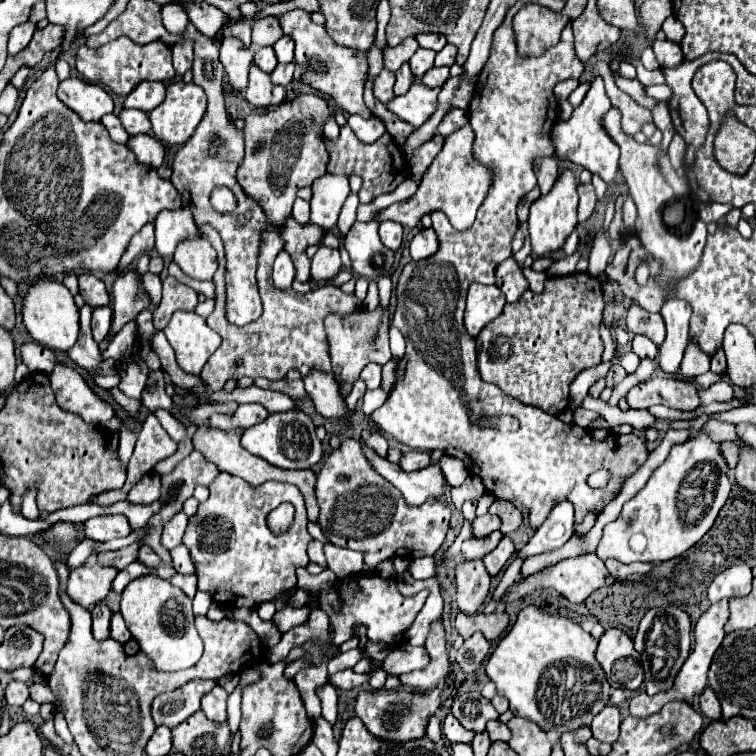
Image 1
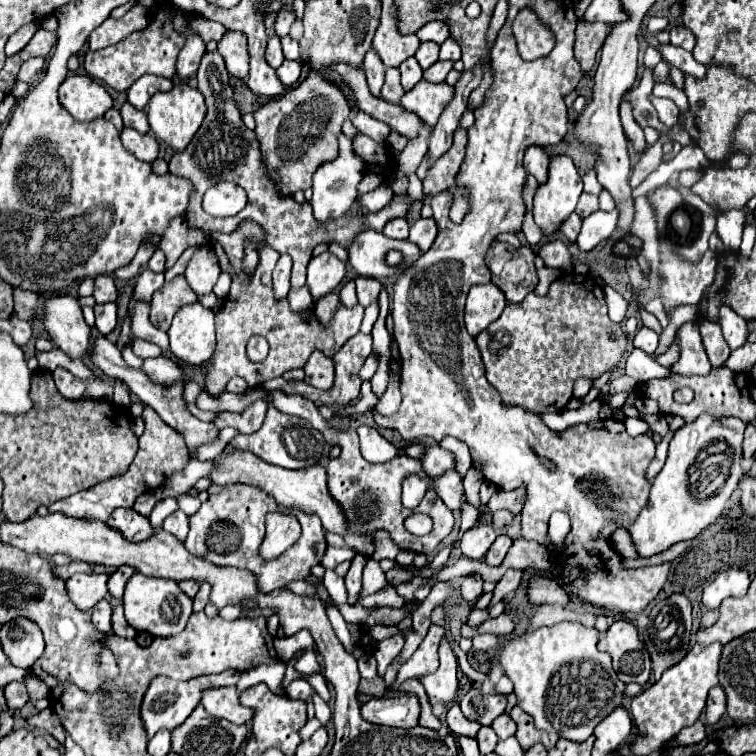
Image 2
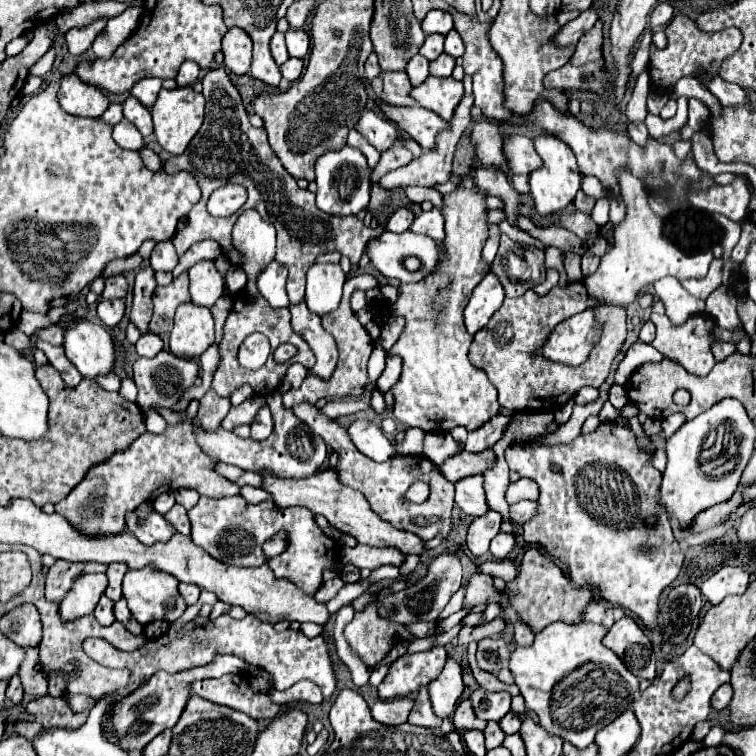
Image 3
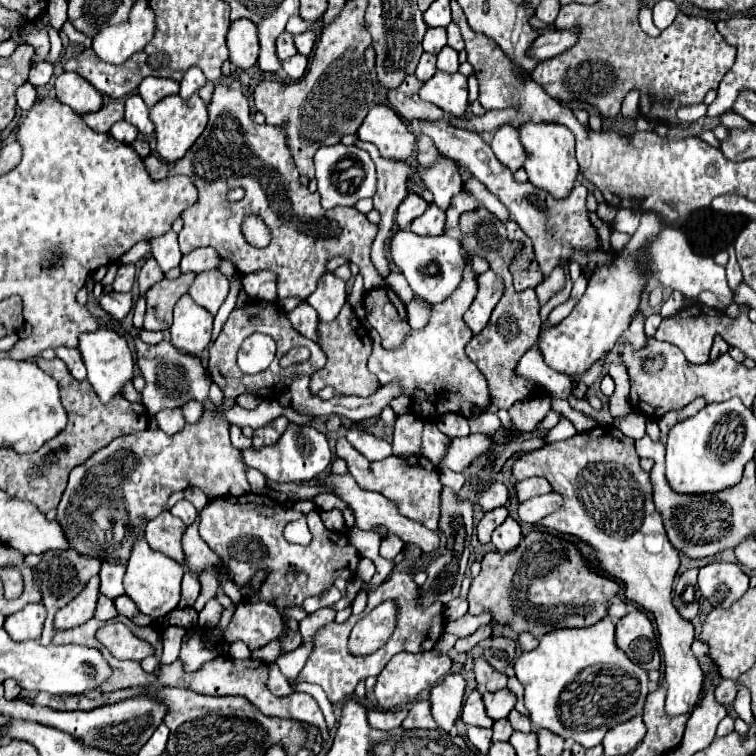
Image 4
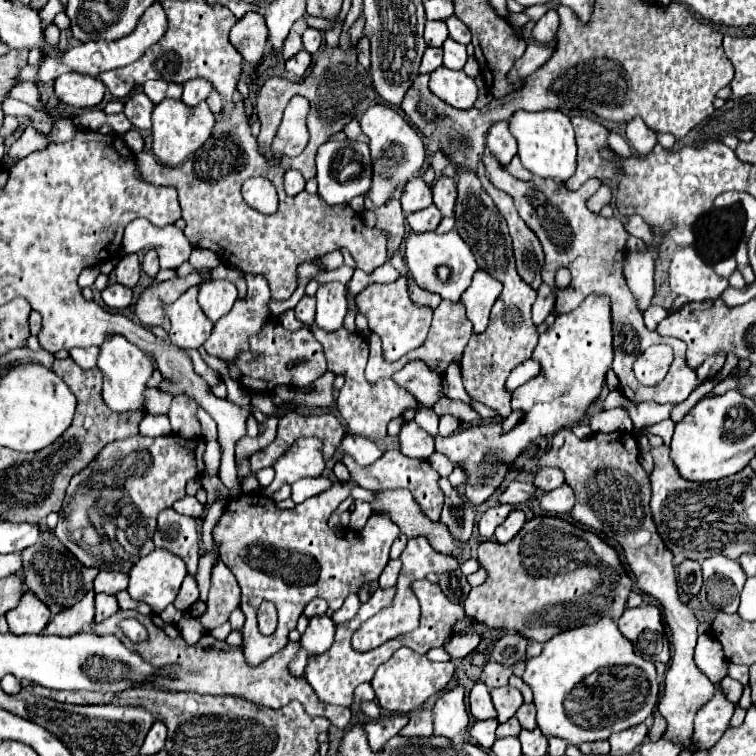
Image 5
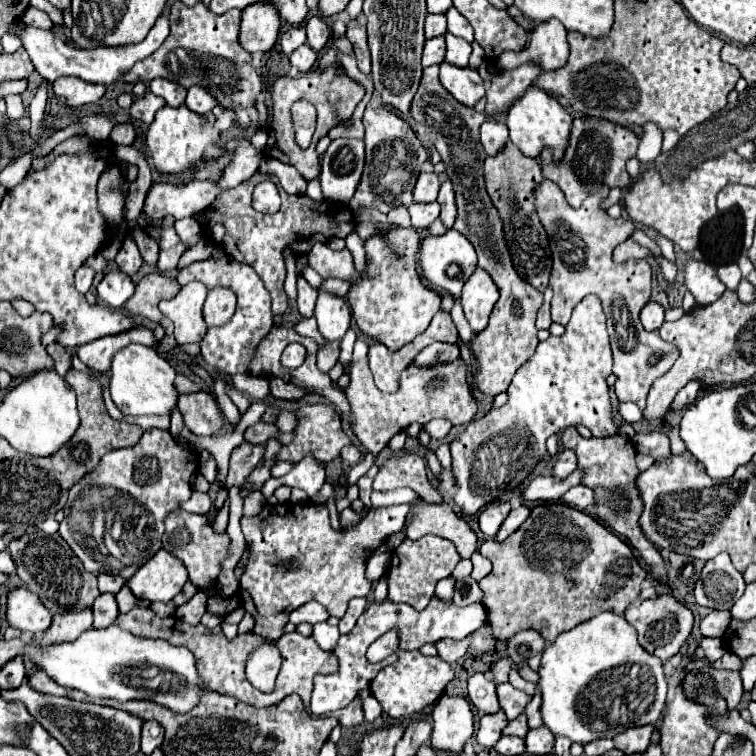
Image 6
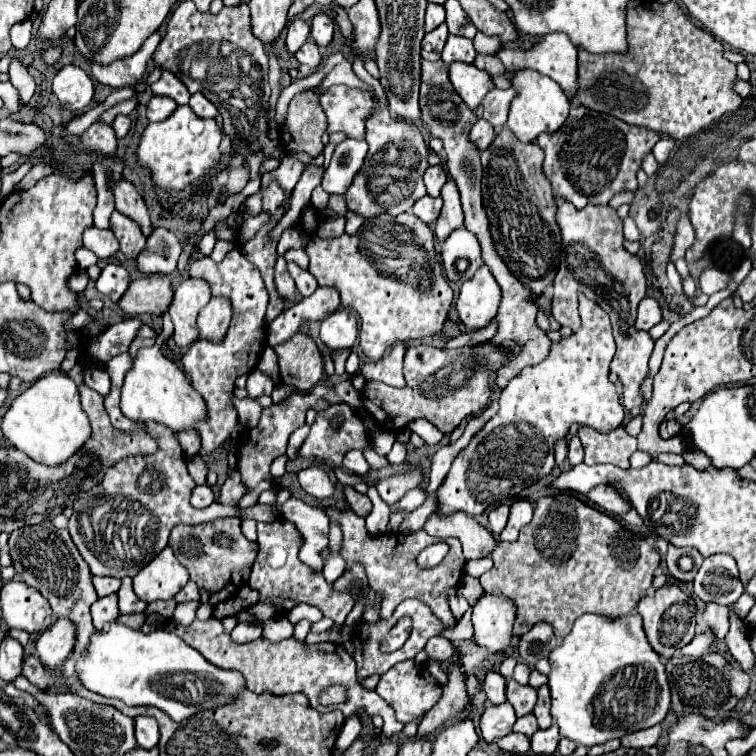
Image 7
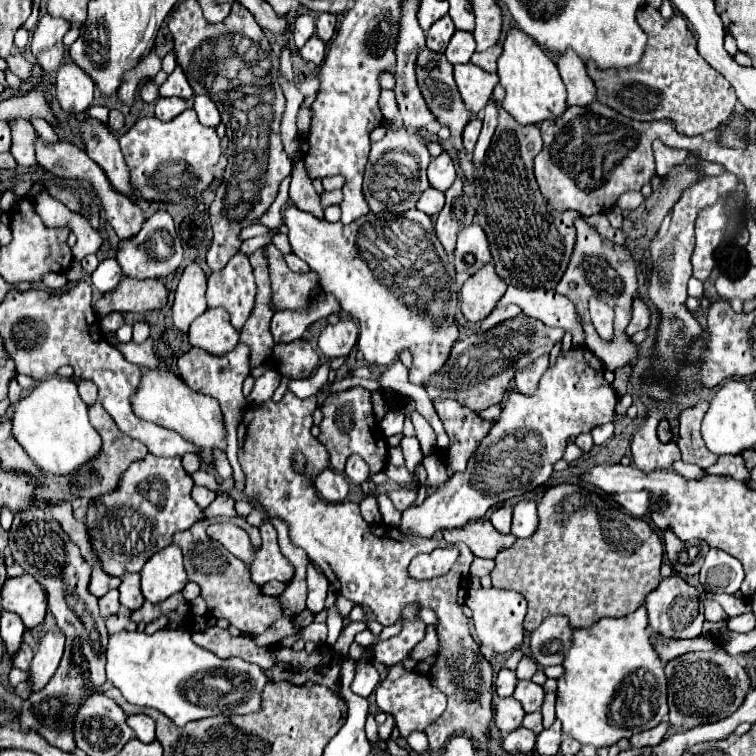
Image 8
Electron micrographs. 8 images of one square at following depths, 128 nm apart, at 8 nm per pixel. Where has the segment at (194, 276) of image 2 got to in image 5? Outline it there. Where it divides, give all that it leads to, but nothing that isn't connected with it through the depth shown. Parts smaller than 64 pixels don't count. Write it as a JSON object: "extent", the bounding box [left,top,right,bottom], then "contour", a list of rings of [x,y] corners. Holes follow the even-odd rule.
{"extent":[198,280,238,322],"contour":[[[212,280],[200,284],[198,302],[210,322],[218,322],[222,316],[226,316],[232,310],[236,298],[238,298],[238,290],[228,280]]]}

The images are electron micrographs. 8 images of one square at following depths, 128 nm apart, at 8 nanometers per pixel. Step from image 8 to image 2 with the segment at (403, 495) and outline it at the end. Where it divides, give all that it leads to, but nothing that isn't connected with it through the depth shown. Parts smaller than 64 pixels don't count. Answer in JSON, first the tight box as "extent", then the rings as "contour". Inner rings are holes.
{"extent":[272,390,454,556],"contour":[[[276,390],[272,392],[272,398],[274,398],[274,406],[278,410],[282,410],[284,414],[292,414],[292,416],[300,416],[304,420],[308,420],[316,430],[320,430],[324,434],[324,440],[330,444],[330,446],[340,446],[342,454],[334,460],[328,462],[326,466],[326,472],[328,472],[328,490],[332,494],[332,498],[342,504],[342,508],[346,510],[346,516],[350,518],[352,526],[358,526],[360,532],[356,534],[350,534],[350,536],[344,536],[346,540],[346,546],[348,548],[354,548],[358,552],[362,552],[364,556],[370,556],[374,552],[374,544],[368,540],[368,538],[362,538],[362,532],[370,532],[370,530],[378,530],[378,528],[384,528],[390,532],[392,540],[404,548],[404,550],[414,550],[415,553],[430,554],[454,528],[454,516],[452,516],[452,510],[440,500],[440,496],[436,496],[436,490],[434,488],[428,488],[422,504],[416,508],[416,510],[408,510],[402,506],[400,502],[400,484],[404,482],[404,476],[410,476],[410,474],[416,474],[416,476],[424,476],[424,480],[432,480],[420,460],[416,458],[410,458],[410,456],[396,456],[388,462],[382,462],[382,464],[372,464],[368,460],[362,458],[360,454],[360,446],[358,446],[358,434],[356,430],[348,428],[348,430],[342,430],[342,428],[336,428],[332,426],[330,420],[324,420],[322,414],[318,412],[318,408],[310,402],[310,400],[304,400],[300,398],[300,394],[286,394],[282,390]],[[412,512],[424,512],[428,514],[432,520],[434,520],[434,528],[428,536],[414,536],[410,534],[406,528],[404,528],[404,518]]]}

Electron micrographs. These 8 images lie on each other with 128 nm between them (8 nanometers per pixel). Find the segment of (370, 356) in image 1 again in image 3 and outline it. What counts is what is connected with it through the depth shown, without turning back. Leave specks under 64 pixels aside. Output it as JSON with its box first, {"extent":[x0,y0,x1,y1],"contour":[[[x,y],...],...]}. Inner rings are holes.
{"extent":[282,274,378,408],"contour":[[[358,274],[354,278],[348,278],[344,284],[344,296],[342,302],[338,306],[336,312],[324,314],[322,316],[322,326],[326,332],[330,332],[338,344],[338,352],[340,352],[340,360],[338,366],[332,374],[330,380],[316,380],[316,376],[306,376],[306,380],[302,382],[302,386],[298,390],[288,390],[282,394],[284,400],[284,408],[292,408],[296,404],[308,402],[308,404],[316,404],[318,398],[344,398],[344,396],[360,396],[366,390],[368,384],[368,372],[366,372],[366,362],[374,349],[374,342],[370,338],[370,334],[366,332],[366,328],[356,320],[352,308],[350,308],[350,296],[354,290],[366,290],[366,286],[378,286],[378,280],[374,274]]]}

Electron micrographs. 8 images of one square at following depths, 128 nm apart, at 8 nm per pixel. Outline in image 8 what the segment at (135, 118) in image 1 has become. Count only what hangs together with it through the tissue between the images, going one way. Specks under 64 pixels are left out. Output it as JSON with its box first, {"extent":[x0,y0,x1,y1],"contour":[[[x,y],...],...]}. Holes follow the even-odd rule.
{"extent":[156,98,192,122],"contour":[[[158,98],[156,102],[156,118],[168,122],[172,118],[176,118],[178,114],[182,114],[184,110],[192,108],[192,98],[188,100],[180,100],[180,98]]]}

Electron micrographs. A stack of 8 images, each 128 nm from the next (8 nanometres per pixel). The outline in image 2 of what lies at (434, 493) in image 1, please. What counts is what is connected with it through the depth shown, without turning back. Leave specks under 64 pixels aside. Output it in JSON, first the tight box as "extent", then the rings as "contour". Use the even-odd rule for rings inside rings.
{"extent":[402,472,468,510],"contour":[[[446,472],[436,478],[438,496],[450,510],[460,510],[462,504],[468,504],[464,492],[464,478],[458,472]],[[408,476],[402,482],[402,504],[406,508],[416,508],[424,498],[426,490],[428,490],[428,484],[424,480],[420,480],[418,476]]]}

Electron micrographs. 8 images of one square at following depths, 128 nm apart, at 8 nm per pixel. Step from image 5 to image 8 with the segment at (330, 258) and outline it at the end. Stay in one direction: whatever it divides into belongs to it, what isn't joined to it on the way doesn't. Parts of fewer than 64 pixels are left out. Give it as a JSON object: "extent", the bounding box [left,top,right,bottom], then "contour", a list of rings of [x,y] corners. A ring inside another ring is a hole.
{"extent":[282,202,458,388],"contour":[[[290,202],[282,218],[288,226],[292,252],[320,274],[322,288],[336,296],[346,314],[356,318],[360,328],[358,350],[364,358],[370,364],[388,366],[404,350],[410,350],[410,382],[424,388],[448,362],[452,344],[458,340],[458,326],[454,324],[454,312],[458,310],[454,264],[444,252],[430,216],[412,208],[392,214],[392,220],[384,220],[384,228],[376,228],[376,214],[372,212],[372,224],[364,226],[364,220],[360,220],[344,226],[342,222],[332,224],[316,218]]]}

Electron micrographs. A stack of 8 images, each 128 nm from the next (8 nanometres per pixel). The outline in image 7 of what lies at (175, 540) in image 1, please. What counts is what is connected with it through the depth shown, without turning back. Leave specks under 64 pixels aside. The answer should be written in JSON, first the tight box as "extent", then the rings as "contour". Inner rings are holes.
{"extent":[190,486,214,508],"contour":[[[196,486],[194,492],[192,492],[192,500],[190,504],[194,508],[206,508],[214,502],[214,494],[212,494],[212,488],[210,486]]]}

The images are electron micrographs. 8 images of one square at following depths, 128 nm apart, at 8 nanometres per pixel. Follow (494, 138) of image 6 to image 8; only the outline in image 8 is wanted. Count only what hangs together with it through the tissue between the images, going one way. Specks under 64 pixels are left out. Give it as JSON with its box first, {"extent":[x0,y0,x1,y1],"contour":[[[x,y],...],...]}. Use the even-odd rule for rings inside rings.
{"extent":[462,118,482,154],"contour":[[[472,118],[472,120],[466,124],[466,128],[464,128],[464,132],[462,132],[462,138],[464,138],[464,150],[466,150],[468,154],[474,150],[474,144],[476,144],[476,140],[478,140],[480,130],[482,130],[482,122],[480,122],[478,118]]]}

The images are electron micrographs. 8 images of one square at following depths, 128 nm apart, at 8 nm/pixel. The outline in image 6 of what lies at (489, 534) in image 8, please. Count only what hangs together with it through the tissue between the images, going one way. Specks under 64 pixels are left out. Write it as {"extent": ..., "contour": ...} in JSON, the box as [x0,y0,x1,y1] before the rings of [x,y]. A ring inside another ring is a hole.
{"extent":[406,502,478,558],"contour":[[[446,502],[442,504],[412,504],[414,520],[408,526],[406,536],[410,540],[422,538],[426,534],[436,534],[440,538],[448,538],[456,544],[462,558],[470,558],[478,550],[478,536],[468,524],[468,520],[454,512],[454,508]]]}

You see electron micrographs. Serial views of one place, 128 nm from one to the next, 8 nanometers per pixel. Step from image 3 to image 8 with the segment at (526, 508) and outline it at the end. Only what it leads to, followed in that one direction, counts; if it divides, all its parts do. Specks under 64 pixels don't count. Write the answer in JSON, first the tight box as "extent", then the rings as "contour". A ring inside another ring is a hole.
{"extent":[612,492,652,518],"contour":[[[624,492],[624,494],[612,494],[614,500],[624,506],[634,518],[646,518],[650,514],[652,504],[652,492]]]}

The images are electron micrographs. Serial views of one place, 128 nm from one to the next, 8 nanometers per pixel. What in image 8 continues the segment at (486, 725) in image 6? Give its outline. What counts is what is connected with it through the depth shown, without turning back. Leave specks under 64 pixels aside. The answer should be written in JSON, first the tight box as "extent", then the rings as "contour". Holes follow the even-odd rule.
{"extent":[494,698,526,734],"contour":[[[500,698],[494,704],[494,722],[500,728],[502,734],[508,734],[516,728],[522,726],[526,712],[524,708],[520,708],[520,704],[516,704],[516,698]]]}

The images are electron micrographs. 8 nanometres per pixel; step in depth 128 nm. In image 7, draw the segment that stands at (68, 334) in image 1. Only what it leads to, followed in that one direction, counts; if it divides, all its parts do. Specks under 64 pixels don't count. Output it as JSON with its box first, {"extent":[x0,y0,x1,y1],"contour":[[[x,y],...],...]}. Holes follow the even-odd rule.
{"extent":[120,308,208,434],"contour":[[[169,308],[162,317],[162,333],[156,337],[155,344],[152,348],[142,348],[138,352],[138,356],[134,358],[132,370],[124,378],[120,408],[122,408],[124,416],[128,416],[132,420],[138,420],[138,422],[152,420],[152,422],[172,428],[172,432],[178,434],[178,432],[196,430],[196,424],[204,422],[204,416],[208,416],[208,414],[206,414],[204,398],[192,388],[186,374],[161,352],[165,339],[168,339],[168,335],[174,331],[168,310]]]}

